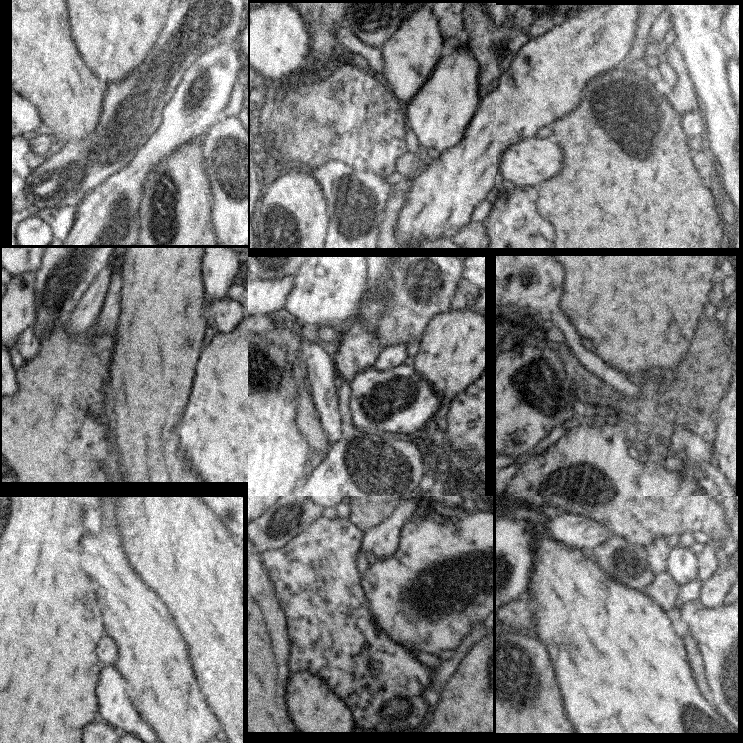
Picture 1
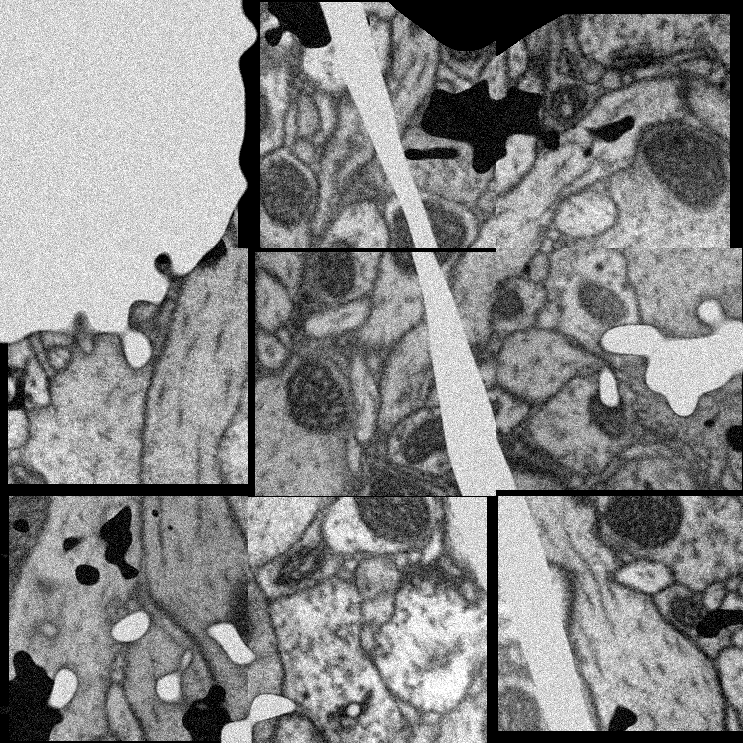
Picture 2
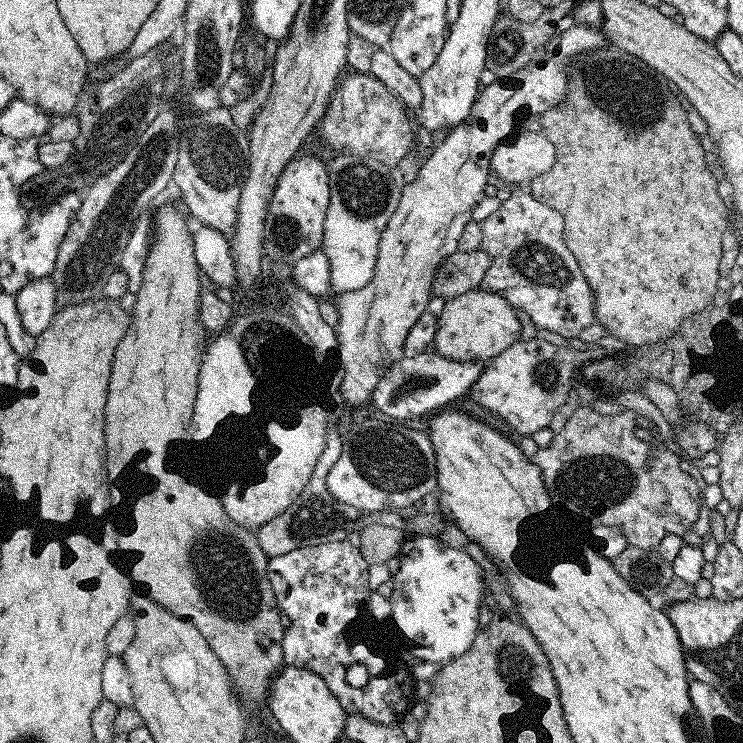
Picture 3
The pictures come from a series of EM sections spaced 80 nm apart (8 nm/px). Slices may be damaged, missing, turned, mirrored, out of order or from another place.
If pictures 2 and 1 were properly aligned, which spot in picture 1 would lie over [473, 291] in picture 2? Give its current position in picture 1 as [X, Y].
[390, 262]

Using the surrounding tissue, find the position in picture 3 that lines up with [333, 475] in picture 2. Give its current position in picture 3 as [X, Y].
[309, 432]

